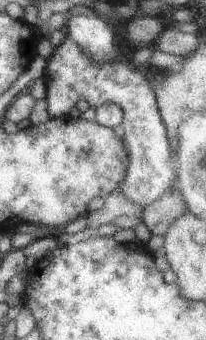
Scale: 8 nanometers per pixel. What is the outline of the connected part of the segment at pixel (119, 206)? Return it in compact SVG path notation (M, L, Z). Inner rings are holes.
M118 189L107 194L104 199L104 206L93 212L86 212L85 228L96 228L102 224L111 223L119 216L140 216L142 206L138 206L129 200L126 200Z

